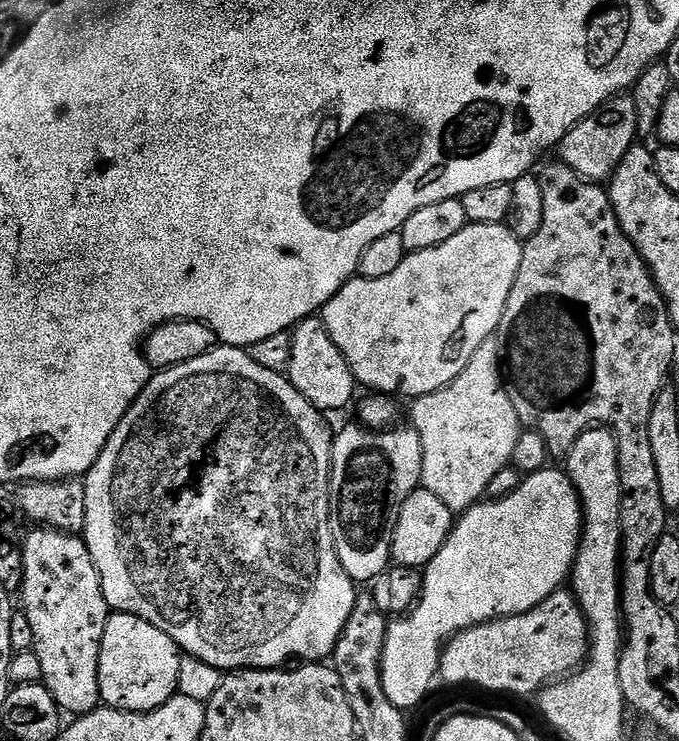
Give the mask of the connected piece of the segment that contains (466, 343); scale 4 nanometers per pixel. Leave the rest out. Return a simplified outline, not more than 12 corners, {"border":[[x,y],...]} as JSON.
{"border":[[468,223],[322,319],[357,385],[415,398],[495,337],[524,244]]}

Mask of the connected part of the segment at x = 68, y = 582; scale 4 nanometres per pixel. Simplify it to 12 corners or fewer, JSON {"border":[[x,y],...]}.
{"border":[[79,535],[22,540],[22,615],[61,713],[102,704],[110,609]]}

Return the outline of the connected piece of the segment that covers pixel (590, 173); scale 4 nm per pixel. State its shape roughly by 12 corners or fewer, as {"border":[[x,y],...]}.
{"border":[[631,94],[608,100],[558,145],[559,163],[607,182],[638,140]]}

